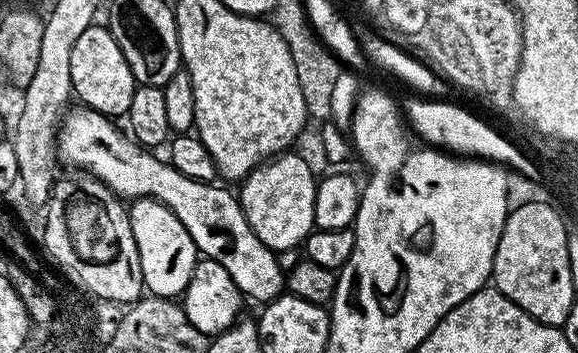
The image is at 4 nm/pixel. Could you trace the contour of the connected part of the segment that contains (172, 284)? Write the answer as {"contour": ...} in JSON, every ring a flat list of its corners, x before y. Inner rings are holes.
{"contour":[[150,197,133,200,128,214,134,239,138,247,138,255,142,263,144,287,149,294,176,299,190,283,192,272,198,260,198,250,194,239,182,227,182,223,160,201]]}

